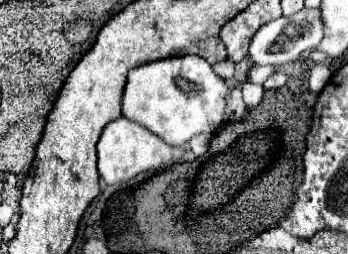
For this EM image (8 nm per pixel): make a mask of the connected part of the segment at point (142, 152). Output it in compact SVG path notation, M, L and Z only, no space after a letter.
M119 117L105 125L101 139L97 143L97 155L99 155L99 177L107 185L113 185L113 183L129 181L135 175L149 171L149 169L155 169L155 171L167 169L181 159L183 151L179 147L167 145L159 135L155 135L147 127L135 123L127 117Z

